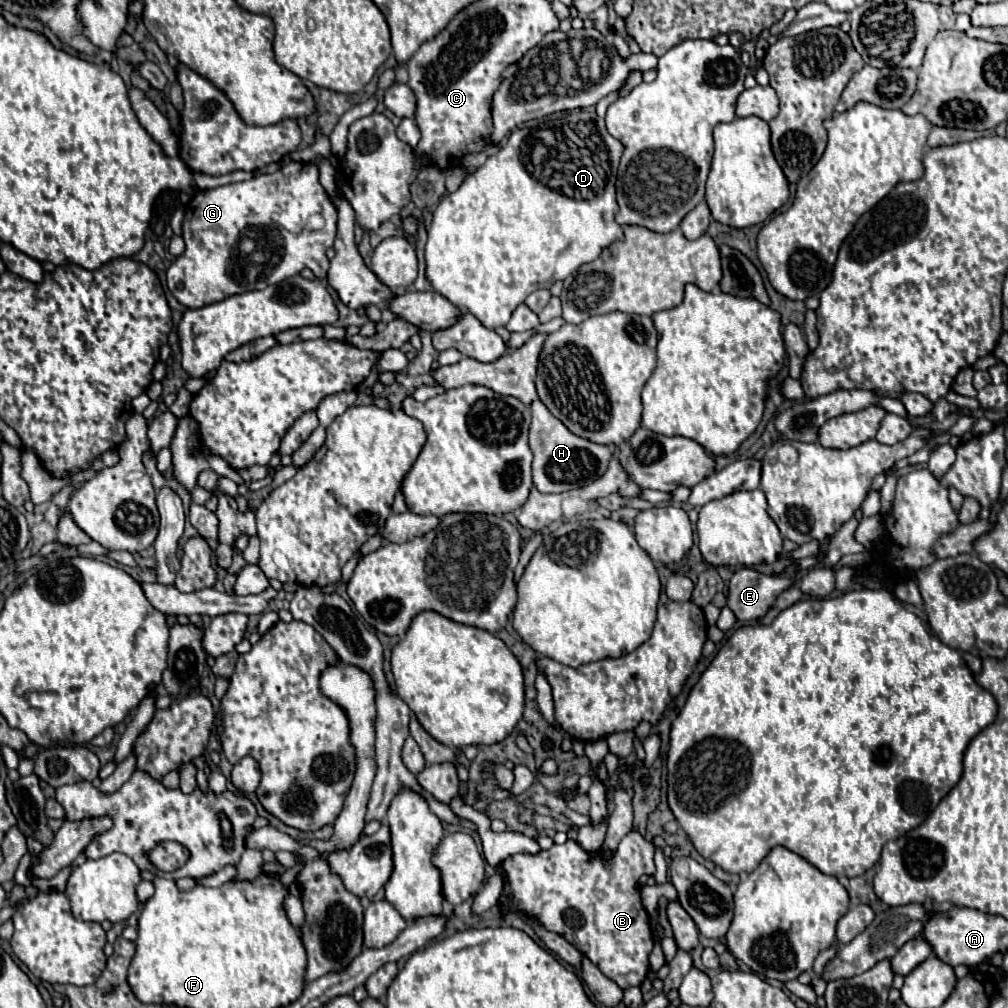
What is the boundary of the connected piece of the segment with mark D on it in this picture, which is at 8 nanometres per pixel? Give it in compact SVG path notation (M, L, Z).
M584 110L568 112L562 118L560 118L560 114L556 114L556 120L554 120L554 116L548 116L544 120L544 124L538 128L514 130L498 154L490 156L482 168L478 168L474 174L466 176L462 186L456 192L446 194L440 200L440 204L436 206L434 216L432 216L432 224L428 230L428 242L426 242L426 254L424 254L424 258L426 258L426 280L432 284L432 288L436 288L442 296L446 296L452 304L474 314L486 328L494 330L498 326L506 326L514 308L518 304L522 304L528 294L532 294L534 290L540 290L540 288L550 288L556 280L566 280L582 264L596 260L600 256L602 248L610 246L614 240L620 240L624 236L622 226L614 222L614 212L618 212L614 184L616 184L616 170L618 170L618 162L620 162L622 152L624 152L622 142L608 134L604 120L598 118L596 114L584 112Z

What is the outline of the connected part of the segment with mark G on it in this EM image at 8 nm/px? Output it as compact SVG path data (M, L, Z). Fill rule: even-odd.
M292 160L272 174L254 176L252 180L226 184L216 190L200 190L186 206L182 224L186 250L166 272L168 290L186 308L202 308L234 294L264 290L266 284L278 284L296 276L302 268L310 268L316 278L326 278L326 250L334 244L336 220L336 206L318 180L318 166L310 162ZM312 214L324 216L326 224L322 230L308 232L302 228ZM254 250L262 252L256 266L250 260Z

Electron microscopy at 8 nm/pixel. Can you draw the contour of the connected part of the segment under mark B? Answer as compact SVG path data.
M632 830L620 840L616 852L610 858L604 858L602 852L586 852L574 840L554 844L550 850L540 850L538 854L512 854L502 862L502 874L506 882L498 904L502 908L502 914L518 912L524 918L536 918L538 924L544 926L548 932L564 936L622 990L630 986L640 986L648 974L648 954L652 950L654 938L648 912L640 902L638 880L644 874L656 872L654 850L656 848L652 842L648 842L640 832Z

